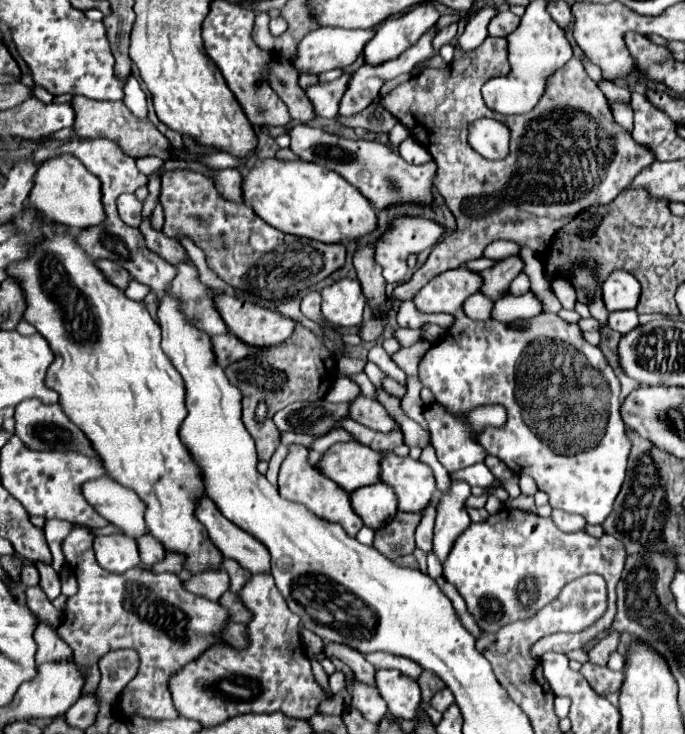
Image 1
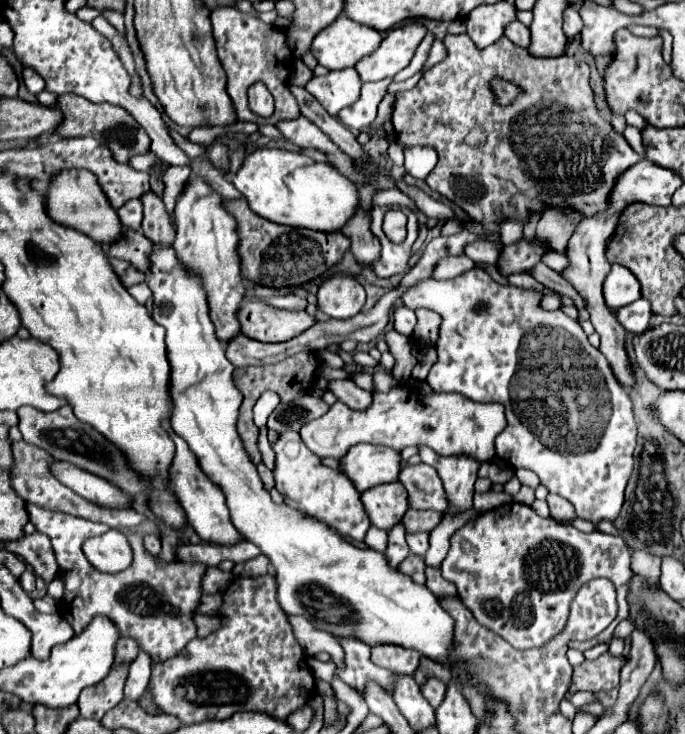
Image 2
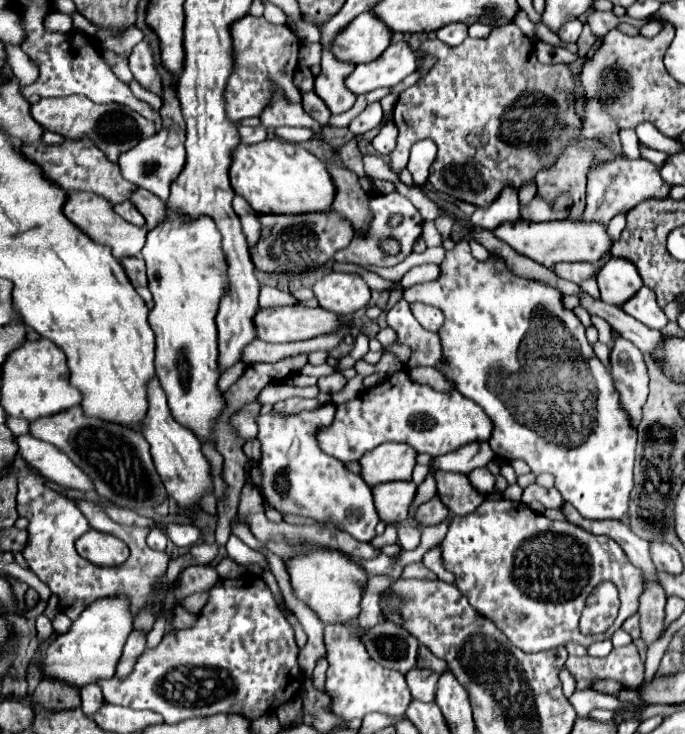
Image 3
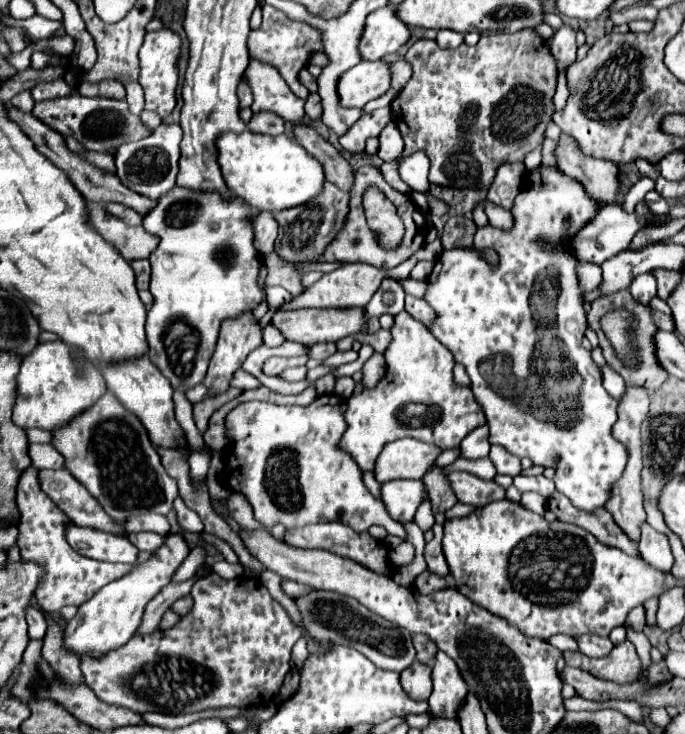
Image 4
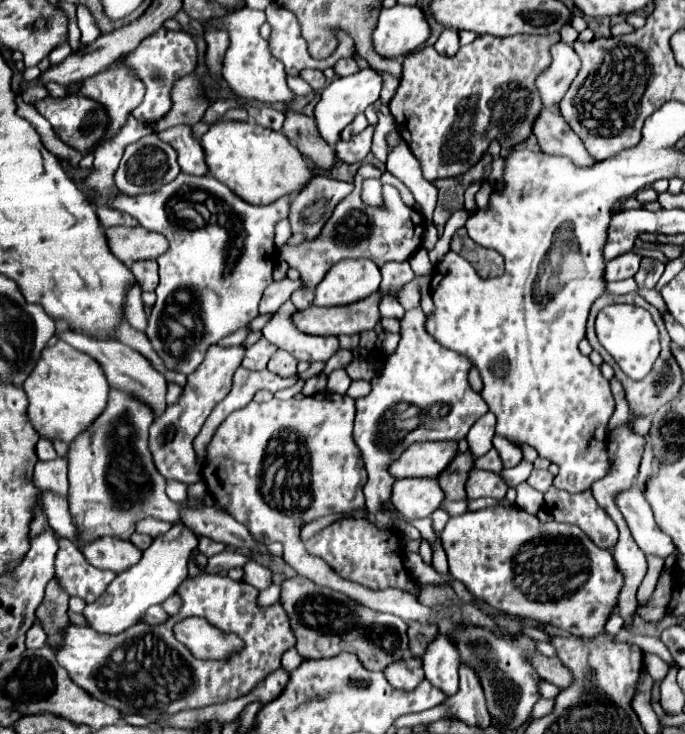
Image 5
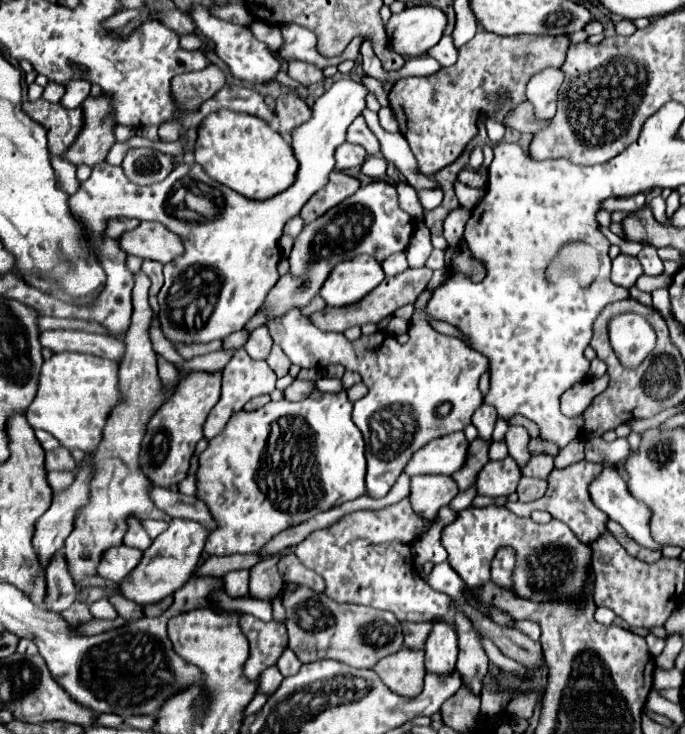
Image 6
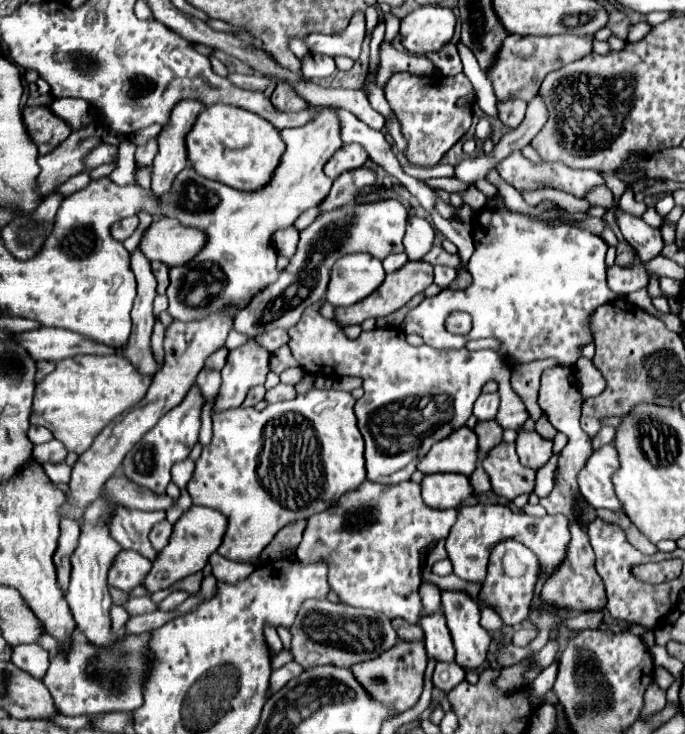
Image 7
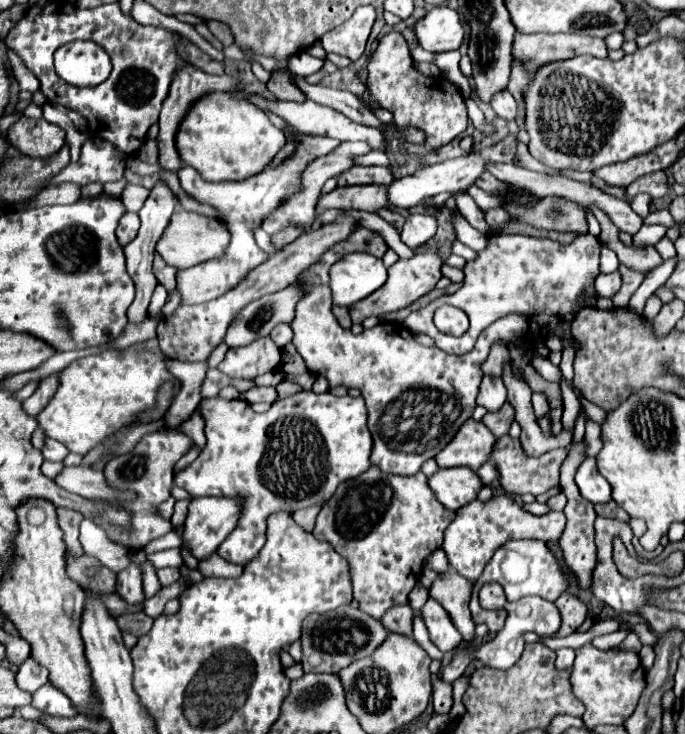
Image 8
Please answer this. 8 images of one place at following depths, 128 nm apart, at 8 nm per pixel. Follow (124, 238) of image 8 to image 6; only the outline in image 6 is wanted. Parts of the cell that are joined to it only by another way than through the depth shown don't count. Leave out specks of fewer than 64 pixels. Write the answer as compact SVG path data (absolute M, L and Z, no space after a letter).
M110 218L106 222L106 230L104 230L104 236L106 238L118 238L124 230L132 230L136 228L140 222L138 220L132 220L132 218Z

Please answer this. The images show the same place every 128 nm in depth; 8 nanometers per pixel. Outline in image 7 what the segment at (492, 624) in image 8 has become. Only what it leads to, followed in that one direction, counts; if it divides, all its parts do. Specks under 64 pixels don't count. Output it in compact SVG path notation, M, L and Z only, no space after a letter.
M504 540L492 548L486 580L482 582L480 596L484 596L484 606L494 606L504 624L514 626L526 620L530 602L534 598L534 588L538 580L538 560L532 550L516 540Z

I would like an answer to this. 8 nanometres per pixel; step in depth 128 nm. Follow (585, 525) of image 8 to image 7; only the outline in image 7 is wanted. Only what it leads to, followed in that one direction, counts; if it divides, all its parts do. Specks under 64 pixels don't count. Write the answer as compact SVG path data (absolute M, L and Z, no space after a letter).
M570 524L572 540L568 544L568 556L564 564L556 570L556 576L548 580L540 592L540 604L544 608L566 608L566 610L576 610L576 612L588 612L590 608L604 608L606 604L606 592L604 584L594 570L594 552L588 542L588 534L580 528L580 524Z

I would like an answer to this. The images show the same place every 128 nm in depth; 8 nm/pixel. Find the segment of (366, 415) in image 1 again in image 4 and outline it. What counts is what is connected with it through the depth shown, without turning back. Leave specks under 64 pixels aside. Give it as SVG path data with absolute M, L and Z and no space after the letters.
M326 374L326 376L318 378L314 386L316 386L316 392L318 392L318 396L322 396L322 394L332 394L332 392L334 392L334 384L336 384L336 378L334 378L334 374Z

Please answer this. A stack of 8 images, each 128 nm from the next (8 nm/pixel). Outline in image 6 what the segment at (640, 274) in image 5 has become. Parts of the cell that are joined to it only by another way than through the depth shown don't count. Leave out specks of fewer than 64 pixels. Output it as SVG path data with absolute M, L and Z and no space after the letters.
M644 246L642 252L638 254L638 260L640 260L640 264L642 264L646 276L660 276L660 274L664 272L662 260L658 258L654 246Z

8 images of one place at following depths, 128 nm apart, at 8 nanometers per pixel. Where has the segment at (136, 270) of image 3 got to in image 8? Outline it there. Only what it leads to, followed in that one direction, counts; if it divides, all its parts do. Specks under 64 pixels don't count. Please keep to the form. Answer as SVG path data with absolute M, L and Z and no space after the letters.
M160 256L154 258L154 274L158 278L158 282L166 288L168 294L172 294L176 290L176 268L168 266Z

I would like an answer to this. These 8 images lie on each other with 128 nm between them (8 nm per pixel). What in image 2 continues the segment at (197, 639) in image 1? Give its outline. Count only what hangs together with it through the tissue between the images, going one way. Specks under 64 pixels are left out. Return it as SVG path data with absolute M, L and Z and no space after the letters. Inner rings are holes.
M26 506L30 522L38 532L46 534L52 542L56 560L60 564L60 576L64 578L66 590L60 600L60 614L68 620L74 630L74 636L84 632L84 628L96 618L104 616L112 620L120 632L120 638L132 638L152 658L152 664L166 662L178 656L190 640L196 638L194 614L200 606L200 578L206 570L206 564L182 564L182 562L162 562L150 556L138 534L128 536L134 562L130 568L118 574L106 574L96 570L84 556L82 544L84 538L100 536L107 531L107 526L74 516L62 516L44 512L36 506ZM146 688L146 690L144 690L144 694L140 696L138 704L140 704L140 708L142 708L142 710L146 710L148 714L162 714L162 710L154 704L154 700L152 700L152 692L150 692L148 688Z

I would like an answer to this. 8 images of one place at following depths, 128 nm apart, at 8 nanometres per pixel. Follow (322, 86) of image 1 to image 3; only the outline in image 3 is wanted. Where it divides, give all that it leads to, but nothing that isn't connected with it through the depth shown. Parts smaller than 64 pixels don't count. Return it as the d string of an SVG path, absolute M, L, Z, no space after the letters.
M322 50L322 72L316 76L314 92L326 102L332 114L342 114L356 102L356 94L352 94L344 84L352 70L352 64L340 64L332 54L328 54L328 50Z

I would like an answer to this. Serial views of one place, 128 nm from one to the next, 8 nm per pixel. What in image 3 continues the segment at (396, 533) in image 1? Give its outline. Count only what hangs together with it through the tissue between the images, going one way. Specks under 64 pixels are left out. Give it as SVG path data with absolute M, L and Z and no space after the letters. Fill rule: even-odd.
M432 498L430 502L422 504L416 512L416 522L426 528L426 526L436 526L440 524L444 518L448 518L450 512L448 508L444 508L444 504L438 500L438 498ZM416 562L416 564L408 564L402 570L402 578L430 578L430 580L434 580L436 576L432 572L428 572L420 562Z

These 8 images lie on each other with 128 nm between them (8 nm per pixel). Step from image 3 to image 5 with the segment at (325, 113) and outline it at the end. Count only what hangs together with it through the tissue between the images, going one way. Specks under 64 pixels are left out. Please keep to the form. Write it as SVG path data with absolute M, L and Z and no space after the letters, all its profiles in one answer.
M288 78L288 86L292 88L292 92L296 92L298 96L308 96L308 94L314 94L314 90L302 80L302 78L296 78L296 80L292 80L292 78Z

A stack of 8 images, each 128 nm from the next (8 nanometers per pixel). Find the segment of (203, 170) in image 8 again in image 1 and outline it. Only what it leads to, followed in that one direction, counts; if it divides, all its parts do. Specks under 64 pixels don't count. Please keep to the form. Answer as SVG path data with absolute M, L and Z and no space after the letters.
M256 160L244 176L244 200L252 210L280 232L318 240L324 244L356 242L378 228L372 204L340 174L302 160Z

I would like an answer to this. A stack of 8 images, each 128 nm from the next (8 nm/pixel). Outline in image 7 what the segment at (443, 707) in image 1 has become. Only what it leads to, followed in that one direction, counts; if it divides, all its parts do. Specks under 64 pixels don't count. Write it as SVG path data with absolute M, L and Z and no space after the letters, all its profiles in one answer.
M400 640L400 644L396 644L396 648L390 648L388 652L376 656L372 660L354 664L352 672L360 680L360 684L364 684L364 688L368 688L368 692L372 692L372 696L380 698L384 704L392 704L398 712L404 712L420 700L420 694L424 688L426 664L428 664L428 656L426 656L422 642L412 644L412 642Z

